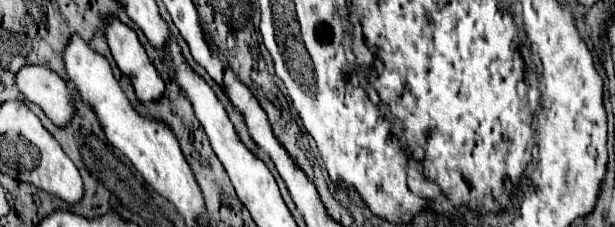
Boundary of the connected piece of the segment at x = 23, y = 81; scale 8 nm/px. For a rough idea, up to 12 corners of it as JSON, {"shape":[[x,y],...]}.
{"shape":[[24,65],[18,91],[52,123],[72,119],[66,83],[48,67]]}

